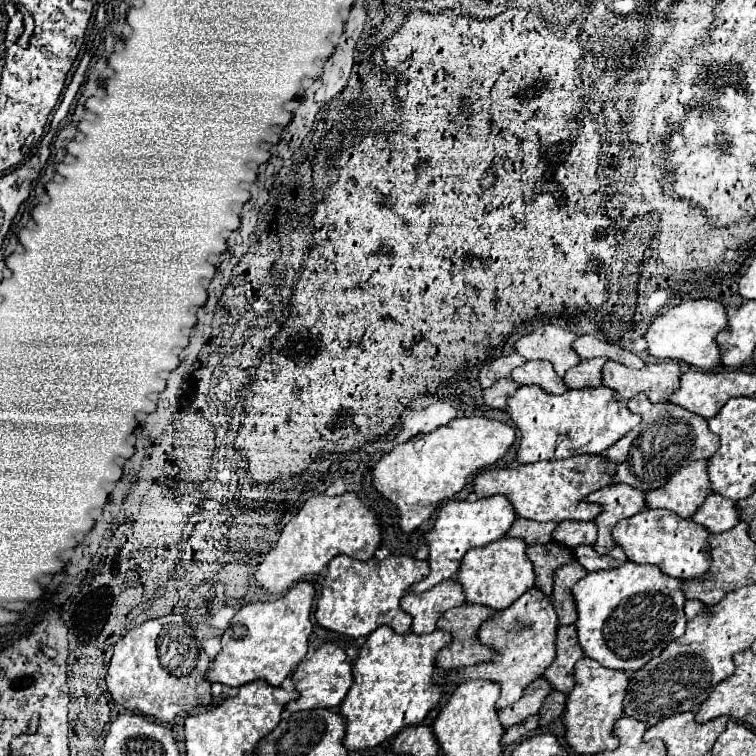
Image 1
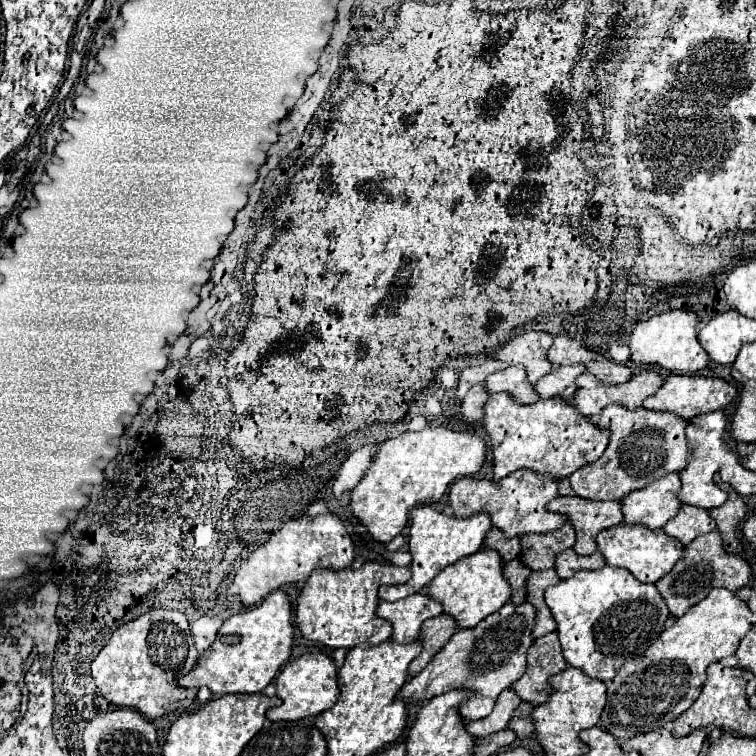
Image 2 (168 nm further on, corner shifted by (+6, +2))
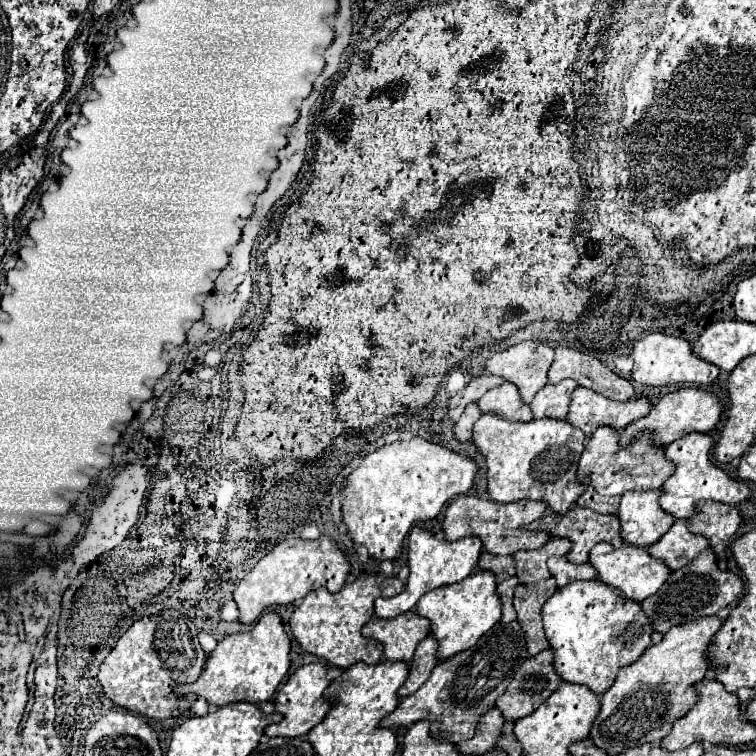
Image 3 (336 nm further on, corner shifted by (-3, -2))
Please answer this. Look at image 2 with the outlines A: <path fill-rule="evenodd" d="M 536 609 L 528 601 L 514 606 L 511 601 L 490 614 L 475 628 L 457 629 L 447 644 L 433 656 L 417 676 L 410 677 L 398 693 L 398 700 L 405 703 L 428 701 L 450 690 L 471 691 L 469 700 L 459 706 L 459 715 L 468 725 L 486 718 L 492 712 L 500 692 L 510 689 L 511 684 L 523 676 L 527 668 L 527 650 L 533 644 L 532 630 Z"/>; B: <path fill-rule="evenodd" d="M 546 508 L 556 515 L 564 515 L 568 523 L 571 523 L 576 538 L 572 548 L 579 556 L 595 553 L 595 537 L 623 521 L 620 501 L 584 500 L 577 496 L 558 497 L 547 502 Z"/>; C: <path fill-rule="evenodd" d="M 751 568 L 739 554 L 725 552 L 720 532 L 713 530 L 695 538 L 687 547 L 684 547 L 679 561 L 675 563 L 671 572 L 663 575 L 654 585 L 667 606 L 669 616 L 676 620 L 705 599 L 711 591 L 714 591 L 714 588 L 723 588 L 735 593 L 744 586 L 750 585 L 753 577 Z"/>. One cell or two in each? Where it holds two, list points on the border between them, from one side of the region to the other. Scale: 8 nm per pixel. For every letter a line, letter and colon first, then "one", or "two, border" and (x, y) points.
A: one
B: one
C: one

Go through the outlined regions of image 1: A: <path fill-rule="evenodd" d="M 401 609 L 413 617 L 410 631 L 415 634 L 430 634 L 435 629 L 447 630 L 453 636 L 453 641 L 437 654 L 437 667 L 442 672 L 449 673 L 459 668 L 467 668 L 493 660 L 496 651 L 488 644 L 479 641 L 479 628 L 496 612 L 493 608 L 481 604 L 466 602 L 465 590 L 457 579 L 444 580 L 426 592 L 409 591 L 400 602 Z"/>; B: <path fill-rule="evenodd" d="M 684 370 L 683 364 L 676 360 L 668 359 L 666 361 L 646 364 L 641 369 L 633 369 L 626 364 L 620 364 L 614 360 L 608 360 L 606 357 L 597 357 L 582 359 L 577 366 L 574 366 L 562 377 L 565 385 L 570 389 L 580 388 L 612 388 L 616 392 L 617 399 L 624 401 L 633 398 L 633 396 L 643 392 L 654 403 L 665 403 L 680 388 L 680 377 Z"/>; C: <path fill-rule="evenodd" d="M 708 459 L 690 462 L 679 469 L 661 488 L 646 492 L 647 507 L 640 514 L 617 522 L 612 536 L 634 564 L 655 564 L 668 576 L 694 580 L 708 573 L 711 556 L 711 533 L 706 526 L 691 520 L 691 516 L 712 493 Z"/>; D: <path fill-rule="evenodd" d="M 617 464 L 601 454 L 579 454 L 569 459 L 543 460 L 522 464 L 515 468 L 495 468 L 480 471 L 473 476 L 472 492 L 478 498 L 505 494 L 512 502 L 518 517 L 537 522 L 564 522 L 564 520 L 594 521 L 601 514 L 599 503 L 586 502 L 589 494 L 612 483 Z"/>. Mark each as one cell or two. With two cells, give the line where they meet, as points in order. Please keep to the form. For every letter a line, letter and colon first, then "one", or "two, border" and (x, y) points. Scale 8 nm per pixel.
A: two, border (465, 600), (461, 605), (451, 607), (436, 622), (437, 628)
B: two, border (608, 360), (601, 370), (603, 385)
C: two, border (647, 507), (670, 509), (690, 519)
D: one

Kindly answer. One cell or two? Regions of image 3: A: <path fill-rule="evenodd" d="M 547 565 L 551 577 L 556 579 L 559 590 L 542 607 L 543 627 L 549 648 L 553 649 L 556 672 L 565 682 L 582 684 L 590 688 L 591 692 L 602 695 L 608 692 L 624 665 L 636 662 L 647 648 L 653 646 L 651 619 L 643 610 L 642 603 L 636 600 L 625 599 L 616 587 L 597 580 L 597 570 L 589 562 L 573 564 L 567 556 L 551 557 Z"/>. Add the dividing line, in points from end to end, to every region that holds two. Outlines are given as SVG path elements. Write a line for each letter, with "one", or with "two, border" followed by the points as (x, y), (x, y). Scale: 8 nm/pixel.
A: two, border (596, 578), (572, 581), (559, 588)

